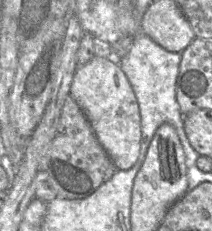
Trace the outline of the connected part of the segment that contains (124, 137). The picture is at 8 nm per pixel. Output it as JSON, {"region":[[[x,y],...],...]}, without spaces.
{"region":[[[94,56],[88,63],[82,66],[79,66],[75,72],[73,81],[71,83],[70,95],[73,97],[73,99],[77,102],[77,104],[82,109],[98,141],[100,142],[102,147],[105,149],[105,151],[108,153],[113,163],[118,168],[118,170],[130,169],[135,164],[139,156],[140,143],[141,143],[141,117],[140,117],[140,110],[139,110],[137,98],[119,62],[115,62],[110,58]]]}

